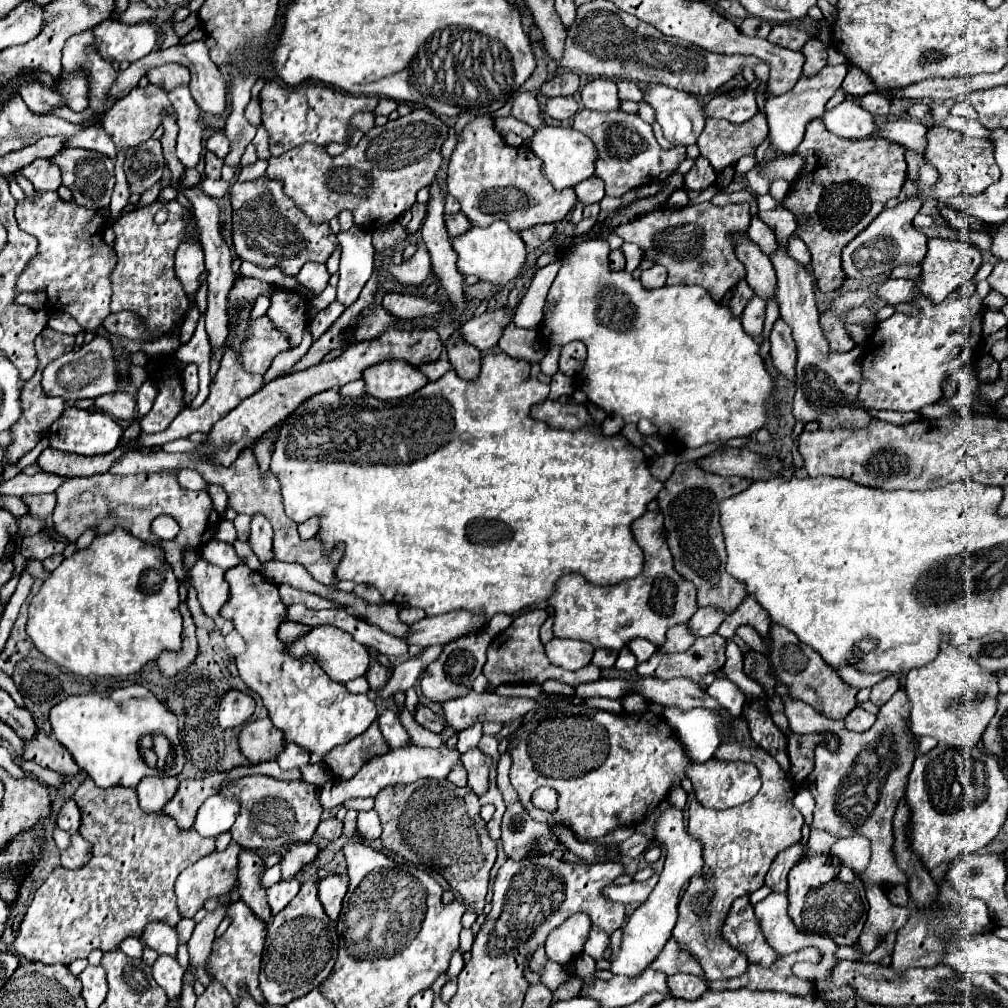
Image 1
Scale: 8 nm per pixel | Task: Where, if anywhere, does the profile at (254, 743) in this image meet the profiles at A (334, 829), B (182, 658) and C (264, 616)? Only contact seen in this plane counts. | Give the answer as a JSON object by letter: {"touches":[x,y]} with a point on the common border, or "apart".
{"A":"apart","B":"apart","C":{"touches":[275,726]}}

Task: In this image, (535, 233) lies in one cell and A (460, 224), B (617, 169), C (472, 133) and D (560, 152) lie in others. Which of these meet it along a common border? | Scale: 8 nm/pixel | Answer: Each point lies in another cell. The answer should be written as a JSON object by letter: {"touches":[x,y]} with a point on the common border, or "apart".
{"A":"apart","B":"apart","C":{"touches":[537,223]},"D":"apart"}

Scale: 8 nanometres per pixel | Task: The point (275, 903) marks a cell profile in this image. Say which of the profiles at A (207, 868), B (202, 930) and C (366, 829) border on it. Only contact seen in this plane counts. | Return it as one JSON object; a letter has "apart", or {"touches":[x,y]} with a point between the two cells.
{"A":"apart","B":"apart","C":"apart"}

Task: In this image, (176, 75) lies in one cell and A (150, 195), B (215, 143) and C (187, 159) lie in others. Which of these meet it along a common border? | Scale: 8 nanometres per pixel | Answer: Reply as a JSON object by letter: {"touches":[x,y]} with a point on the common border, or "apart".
{"A":"apart","B":"apart","C":{"touches":[177,86]}}

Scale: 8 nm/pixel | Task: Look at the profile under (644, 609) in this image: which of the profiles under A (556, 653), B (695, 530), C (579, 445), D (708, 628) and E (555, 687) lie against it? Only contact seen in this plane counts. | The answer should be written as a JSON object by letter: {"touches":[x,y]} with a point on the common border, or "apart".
{"A":{"touches":[576,639]},"B":{"touches":[679,573]},"C":{"touches":[612,583]},"D":{"touches":[692,615]},"E":"apart"}

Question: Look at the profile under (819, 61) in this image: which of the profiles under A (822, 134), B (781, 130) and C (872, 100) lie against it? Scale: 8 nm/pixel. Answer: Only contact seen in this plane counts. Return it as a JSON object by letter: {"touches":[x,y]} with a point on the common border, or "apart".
{"A":"apart","B":{"touches":[815,72]},"C":"apart"}

